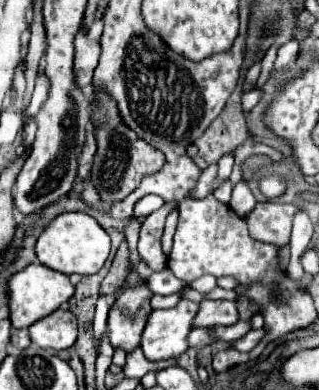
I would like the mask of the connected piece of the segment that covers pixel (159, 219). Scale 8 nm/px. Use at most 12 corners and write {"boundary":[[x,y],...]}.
{"boundary":[[163,205],[147,215],[141,225],[139,255],[148,268],[147,278],[165,269],[167,255],[161,237],[167,213],[175,205]]}

